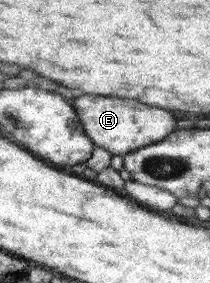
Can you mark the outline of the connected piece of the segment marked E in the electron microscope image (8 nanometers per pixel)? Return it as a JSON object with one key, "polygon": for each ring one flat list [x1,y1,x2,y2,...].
{"polygon":[[78,96,73,100,75,110,83,123,87,136,101,148,114,155,125,155,143,147,154,145,177,130,177,118,169,110,151,108,141,102,131,102,127,98,107,98,107,96]]}

